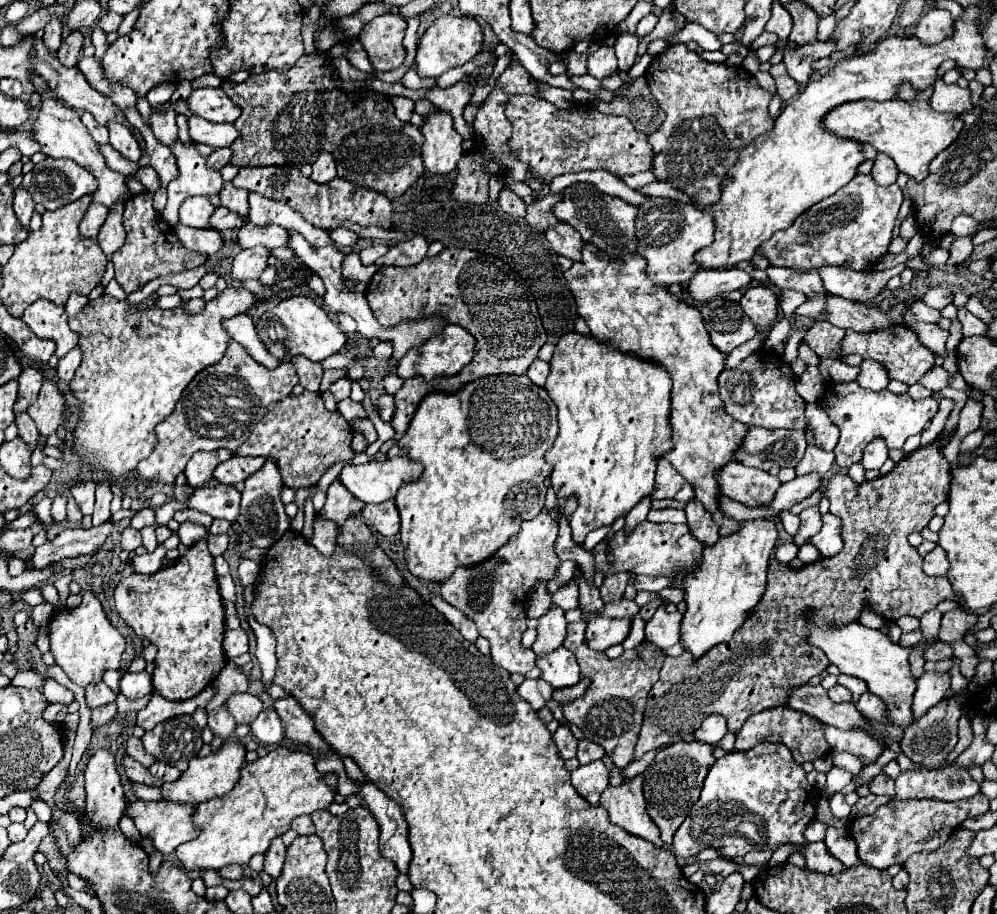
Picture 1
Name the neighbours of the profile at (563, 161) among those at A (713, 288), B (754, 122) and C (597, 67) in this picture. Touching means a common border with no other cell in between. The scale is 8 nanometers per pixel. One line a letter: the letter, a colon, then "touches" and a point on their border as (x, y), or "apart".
A: apart
B: touches (652, 150)
C: apart

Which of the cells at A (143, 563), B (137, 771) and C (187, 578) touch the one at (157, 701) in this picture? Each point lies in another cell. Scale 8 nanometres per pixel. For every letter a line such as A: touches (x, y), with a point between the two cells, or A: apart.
A: apart
B: apart
C: touches (180, 700)

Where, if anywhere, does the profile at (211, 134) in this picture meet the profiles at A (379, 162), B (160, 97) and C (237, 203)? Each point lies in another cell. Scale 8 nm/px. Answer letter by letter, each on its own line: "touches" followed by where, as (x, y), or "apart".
A: touches (239, 131)
B: apart
C: apart

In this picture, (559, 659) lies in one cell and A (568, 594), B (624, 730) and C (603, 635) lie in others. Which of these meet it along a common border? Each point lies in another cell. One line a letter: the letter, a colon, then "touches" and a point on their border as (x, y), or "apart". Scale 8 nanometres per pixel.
A: apart
B: touches (575, 657)
C: apart

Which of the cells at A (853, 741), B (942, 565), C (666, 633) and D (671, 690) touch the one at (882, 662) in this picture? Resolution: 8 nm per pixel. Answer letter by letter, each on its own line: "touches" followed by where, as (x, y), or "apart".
A: apart
B: apart
C: apart
D: touches (824, 626)

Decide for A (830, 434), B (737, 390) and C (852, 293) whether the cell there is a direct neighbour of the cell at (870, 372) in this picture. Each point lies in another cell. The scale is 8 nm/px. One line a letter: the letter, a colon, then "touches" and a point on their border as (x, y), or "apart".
A: apart
B: apart
C: apart

